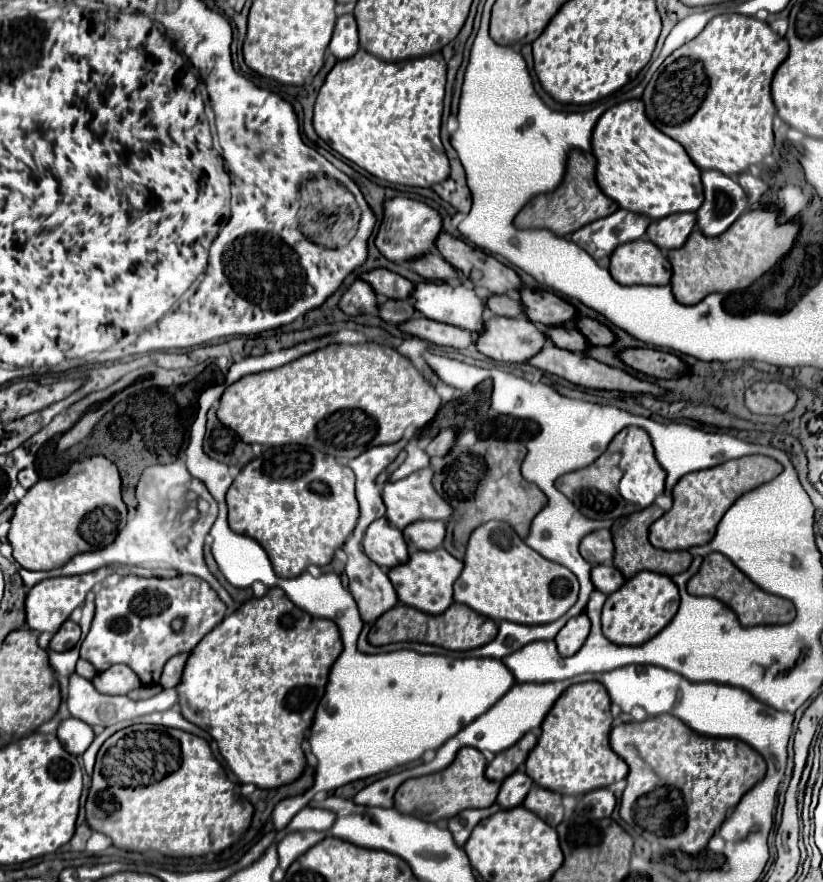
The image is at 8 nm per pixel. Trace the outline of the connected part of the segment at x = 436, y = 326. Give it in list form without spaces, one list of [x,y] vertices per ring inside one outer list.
[[[425,316],[413,318],[413,320],[405,322],[405,324],[401,324],[401,330],[411,334],[411,336],[433,342],[437,346],[469,348],[469,346],[475,346],[475,342],[477,342],[475,334],[471,334],[469,330],[455,328],[451,324],[443,324],[443,322],[437,322],[437,320],[429,320]]]

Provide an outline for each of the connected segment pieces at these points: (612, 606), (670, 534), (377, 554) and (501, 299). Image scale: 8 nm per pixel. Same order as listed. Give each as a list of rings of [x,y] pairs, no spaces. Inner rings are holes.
[[[639,572],[629,578],[617,592],[607,596],[607,602],[601,612],[603,634],[615,644],[643,644],[655,634],[659,634],[675,616],[679,608],[679,590],[669,576],[655,572]]]
[[[743,456],[683,476],[673,488],[673,508],[651,526],[649,542],[661,550],[685,550],[707,544],[715,536],[715,528],[727,508],[741,494],[773,480],[777,474],[781,474],[781,470],[781,464],[769,456]]]
[[[387,518],[371,522],[363,538],[365,554],[381,568],[391,568],[407,562],[407,544],[399,528],[391,526]]]
[[[491,296],[487,298],[487,310],[495,316],[505,316],[505,318],[517,318],[525,314],[523,302],[519,298],[511,298],[511,296]]]

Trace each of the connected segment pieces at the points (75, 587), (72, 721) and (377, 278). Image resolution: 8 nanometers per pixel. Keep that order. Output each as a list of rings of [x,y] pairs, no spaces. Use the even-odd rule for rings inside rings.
[[[113,564],[113,566],[107,566],[107,568],[99,568],[95,572],[89,572],[89,574],[81,574],[81,576],[61,576],[61,578],[49,578],[49,580],[43,580],[39,584],[35,584],[29,592],[27,592],[27,598],[25,598],[25,614],[27,614],[27,624],[31,630],[35,632],[51,632],[55,634],[59,630],[59,626],[69,618],[69,614],[83,604],[85,600],[85,594],[89,590],[93,590],[95,584],[103,582],[107,574],[113,574],[113,572],[121,572],[121,566]]]
[[[65,718],[57,728],[59,742],[63,742],[63,748],[73,756],[83,754],[83,750],[93,742],[93,736],[91,726],[77,718]]]
[[[377,268],[371,270],[367,274],[361,276],[361,280],[371,282],[371,286],[375,286],[375,292],[381,298],[393,298],[393,300],[411,300],[411,294],[415,290],[415,284],[409,282],[407,278],[393,274],[389,270]]]

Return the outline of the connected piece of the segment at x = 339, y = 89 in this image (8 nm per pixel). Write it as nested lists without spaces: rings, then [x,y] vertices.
[[[359,48],[355,56],[339,60],[327,74],[325,84],[321,86],[315,102],[315,132],[343,158],[355,162],[359,168],[381,180],[403,186],[431,188],[433,184],[443,182],[449,176],[449,160],[439,140],[445,96],[445,72],[447,66],[439,52],[411,60],[385,62]]]

